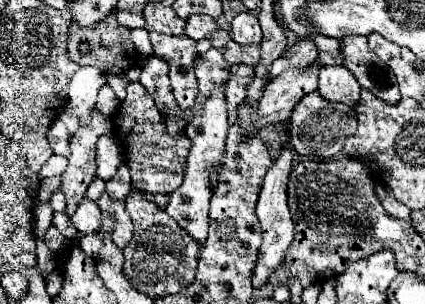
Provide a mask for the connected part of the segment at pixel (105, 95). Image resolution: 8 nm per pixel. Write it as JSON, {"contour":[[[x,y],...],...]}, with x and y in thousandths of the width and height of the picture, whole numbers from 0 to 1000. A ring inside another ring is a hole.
{"contour":[[[247,276],[238,296],[233,296],[233,329],[228,329],[228,355],[247,375],[247,382],[261,382],[275,355],[280,355],[280,329],[275,316],[266,309],[266,296]]]}

